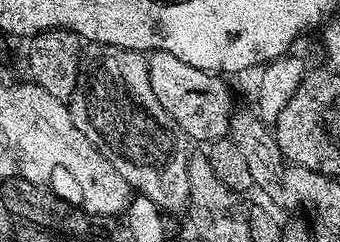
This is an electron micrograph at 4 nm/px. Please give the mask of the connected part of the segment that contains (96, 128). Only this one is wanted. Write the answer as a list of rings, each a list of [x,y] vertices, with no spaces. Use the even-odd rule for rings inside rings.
[[[89,44],[80,55],[78,83],[70,98],[70,108],[78,131],[82,131],[86,139],[90,139],[94,148],[141,198],[154,202],[157,208],[168,215],[188,209],[190,138],[180,130],[178,123],[174,123],[174,119],[170,119],[166,107],[162,107],[162,103],[158,103],[154,96],[154,90],[150,88],[148,59],[143,52],[123,49],[117,45]]]

